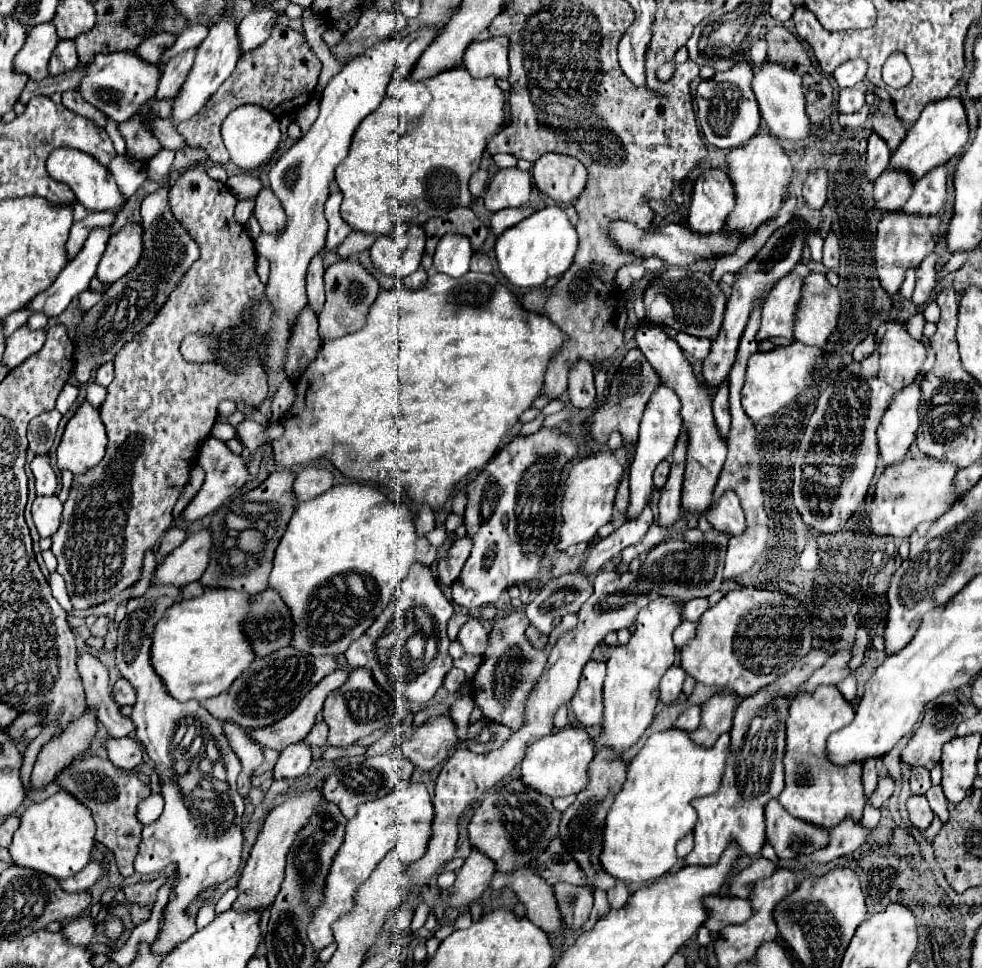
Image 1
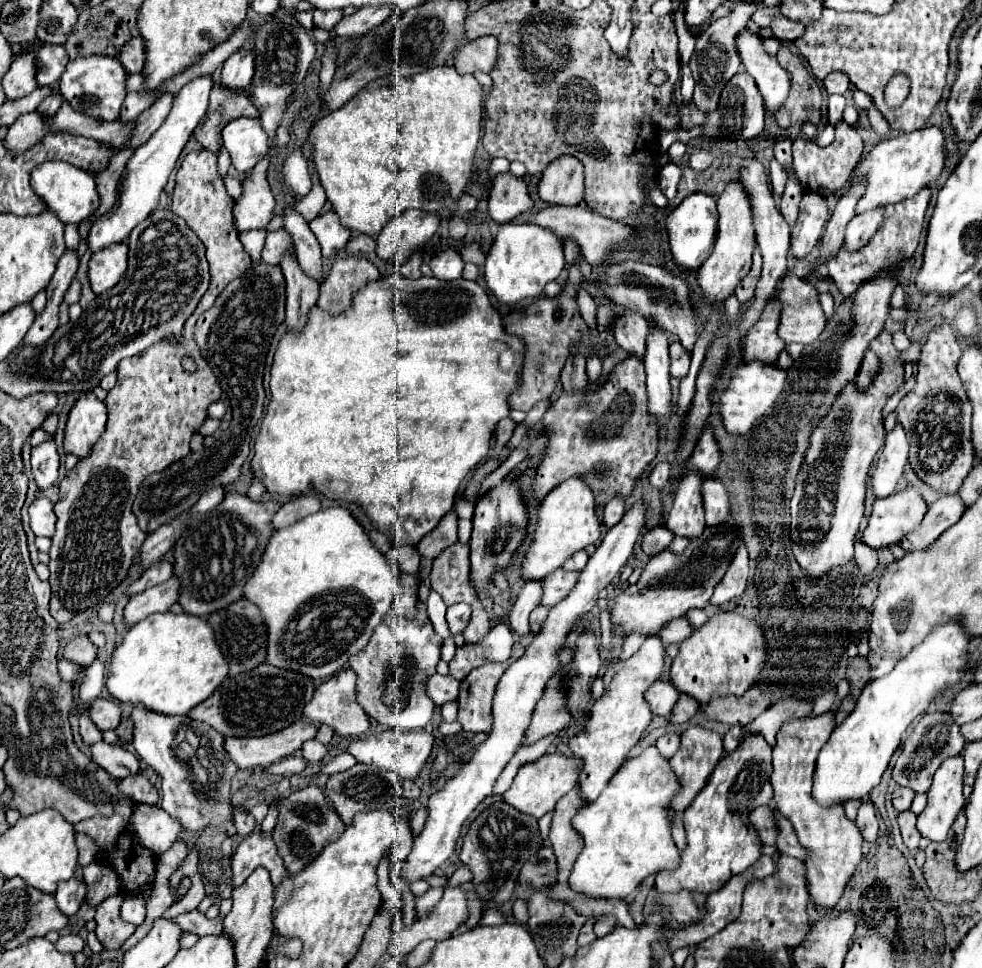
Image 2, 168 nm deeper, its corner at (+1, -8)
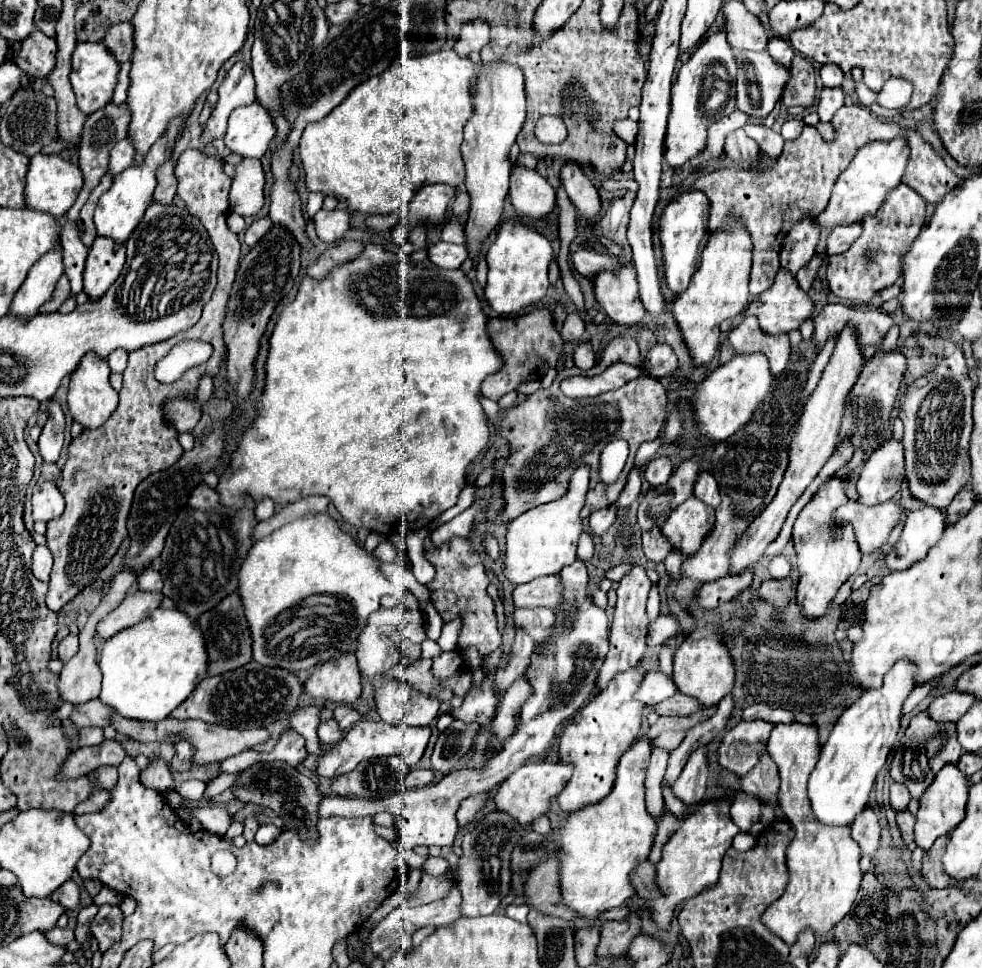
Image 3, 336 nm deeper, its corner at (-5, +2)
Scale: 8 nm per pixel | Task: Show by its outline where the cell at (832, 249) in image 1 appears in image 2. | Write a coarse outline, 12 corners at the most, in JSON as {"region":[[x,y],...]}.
{"region":[[929,187],[889,205],[857,251],[841,247],[829,277],[851,295],[883,269],[913,257]]}

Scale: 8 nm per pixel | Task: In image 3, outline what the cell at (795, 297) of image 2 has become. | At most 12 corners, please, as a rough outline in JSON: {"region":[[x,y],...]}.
{"region":[[781,269],[743,315],[767,335],[789,333],[813,315],[809,295]]}

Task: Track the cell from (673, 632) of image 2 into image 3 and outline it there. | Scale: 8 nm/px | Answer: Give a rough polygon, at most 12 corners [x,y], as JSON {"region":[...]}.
{"region":[[659,615],[649,625],[647,649],[677,635],[673,615]]}

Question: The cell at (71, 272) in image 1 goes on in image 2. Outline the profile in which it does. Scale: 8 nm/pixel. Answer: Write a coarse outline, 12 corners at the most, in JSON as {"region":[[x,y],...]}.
{"region":[[213,75],[189,81],[137,147],[119,203],[89,231],[91,253],[129,237],[159,203],[209,107]]}

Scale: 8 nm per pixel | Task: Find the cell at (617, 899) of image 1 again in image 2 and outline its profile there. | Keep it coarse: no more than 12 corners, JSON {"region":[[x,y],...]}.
{"region":[[601,917],[595,923],[597,937],[607,935],[615,927],[613,917]]}

